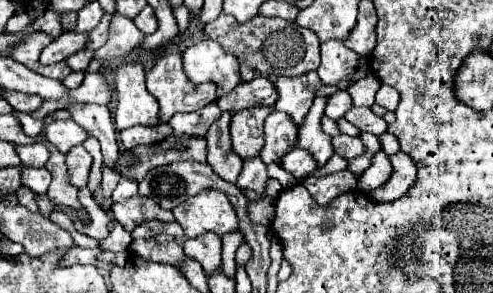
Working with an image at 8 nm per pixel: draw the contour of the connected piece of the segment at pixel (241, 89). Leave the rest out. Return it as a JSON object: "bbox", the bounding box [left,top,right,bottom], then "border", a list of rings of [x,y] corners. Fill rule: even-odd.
{"bbox":[216,77,278,115],"border":[[[256,77],[252,81],[240,83],[230,93],[222,95],[216,103],[218,103],[220,111],[234,115],[242,109],[252,109],[252,107],[260,107],[260,105],[274,107],[276,99],[278,99],[278,91],[274,87],[274,83],[270,83],[266,77]]]}

